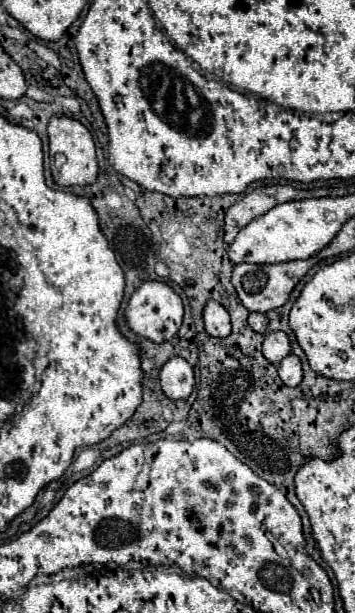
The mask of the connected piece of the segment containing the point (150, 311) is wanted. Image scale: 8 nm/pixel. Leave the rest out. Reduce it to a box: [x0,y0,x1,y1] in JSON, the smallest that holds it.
[126,280,184,342]

